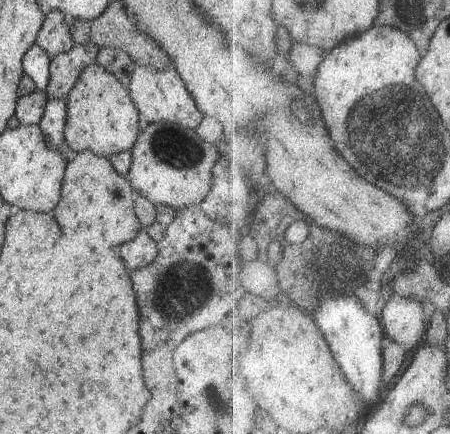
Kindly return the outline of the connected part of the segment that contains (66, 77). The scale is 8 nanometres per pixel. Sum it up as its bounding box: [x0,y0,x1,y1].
[45,41,99,102]

